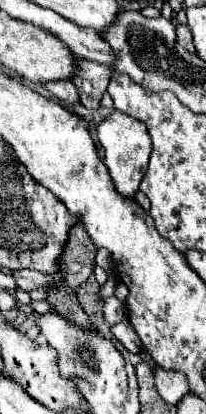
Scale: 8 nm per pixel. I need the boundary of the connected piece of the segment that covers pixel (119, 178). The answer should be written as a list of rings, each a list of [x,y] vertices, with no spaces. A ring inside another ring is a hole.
[[[112,110],[108,118],[104,118],[98,126],[96,126],[96,134],[98,134],[98,140],[104,148],[104,164],[112,176],[112,182],[116,186],[116,190],[124,196],[124,198],[132,198],[136,192],[138,192],[138,186],[140,186],[140,180],[146,172],[146,166],[148,166],[148,158],[150,158],[150,152],[152,152],[152,146],[150,146],[150,136],[148,136],[148,130],[146,130],[146,124],[144,122],[138,122],[136,118],[128,116],[128,114],[122,114],[120,110]]]

